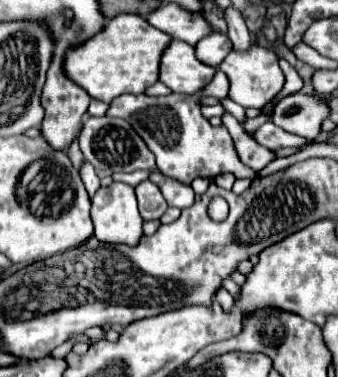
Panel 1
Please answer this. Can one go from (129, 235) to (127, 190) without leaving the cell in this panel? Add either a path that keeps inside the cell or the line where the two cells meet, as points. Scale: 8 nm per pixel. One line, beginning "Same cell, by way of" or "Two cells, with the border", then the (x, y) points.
Same cell, by way of (130, 234)

